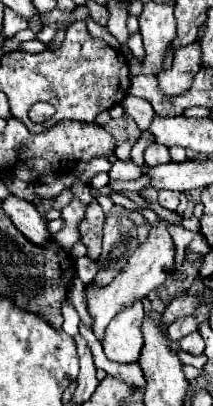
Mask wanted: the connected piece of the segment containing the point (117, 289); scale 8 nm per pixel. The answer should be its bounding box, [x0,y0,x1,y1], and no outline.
[86,216,178,340]

